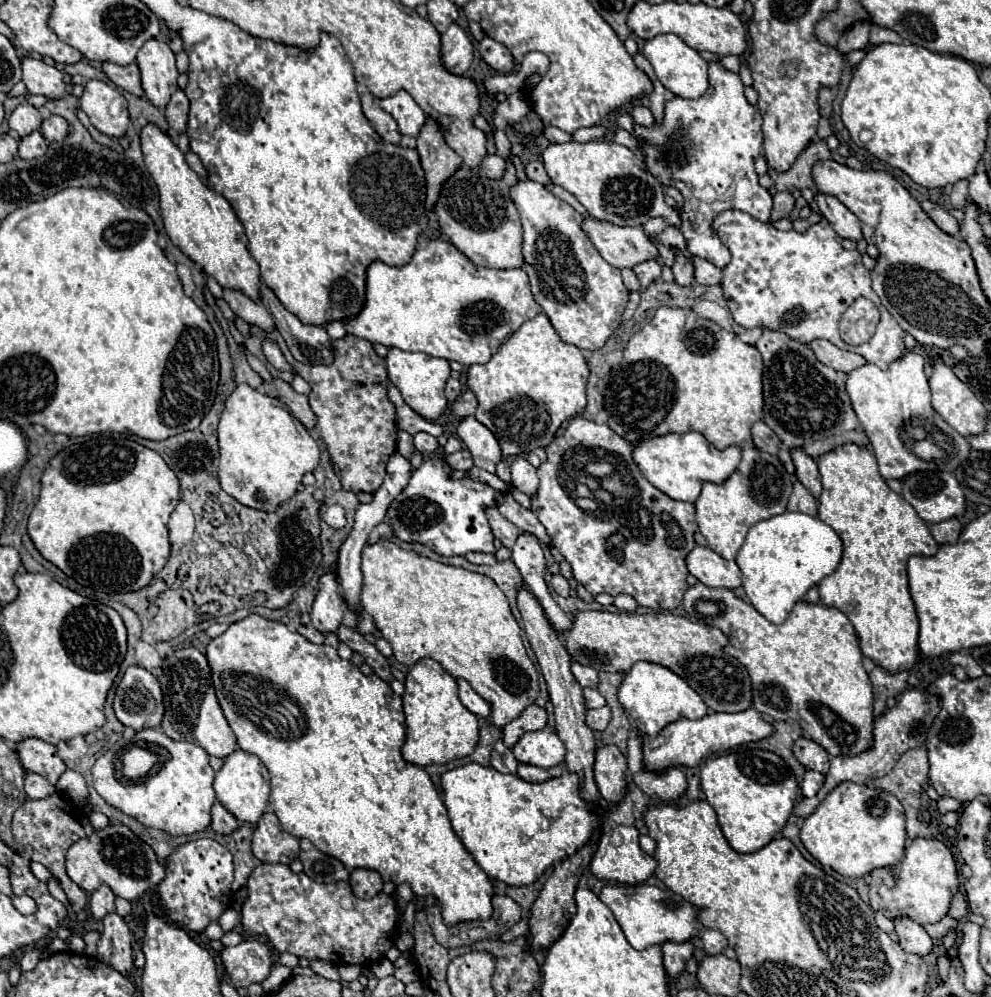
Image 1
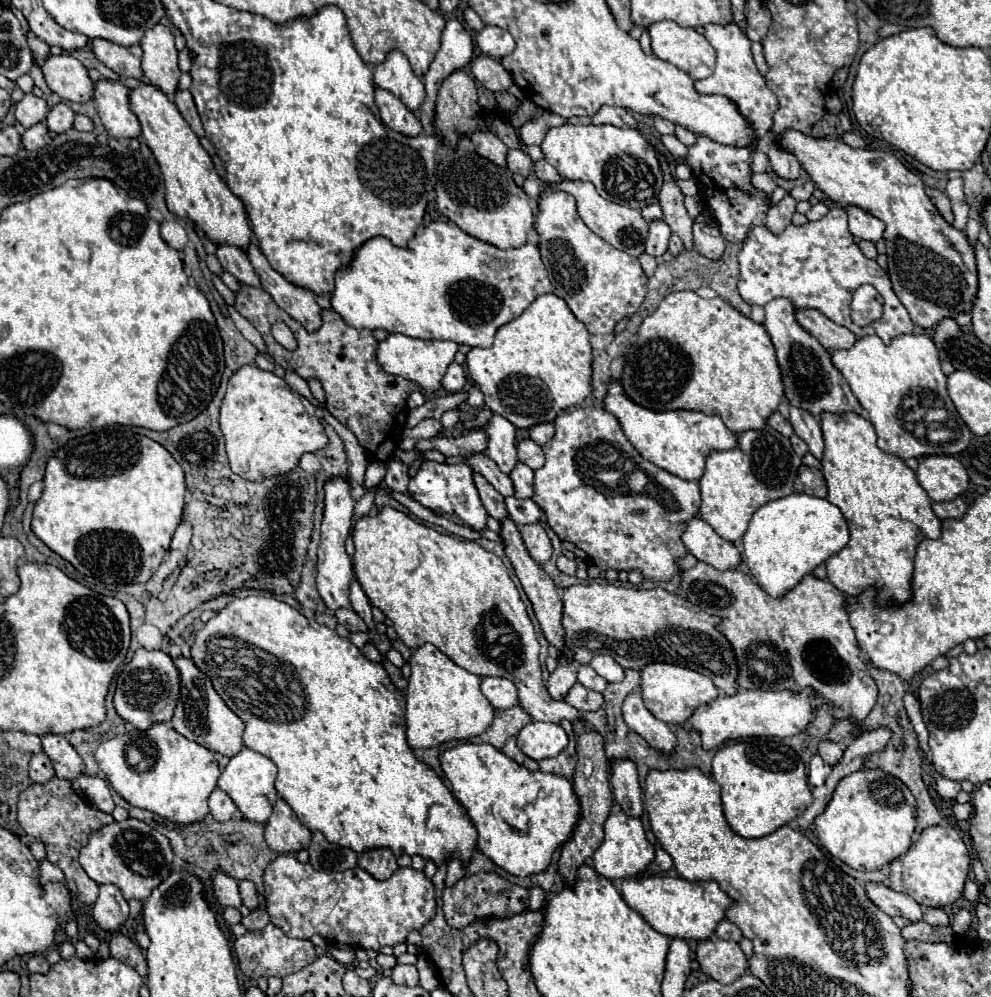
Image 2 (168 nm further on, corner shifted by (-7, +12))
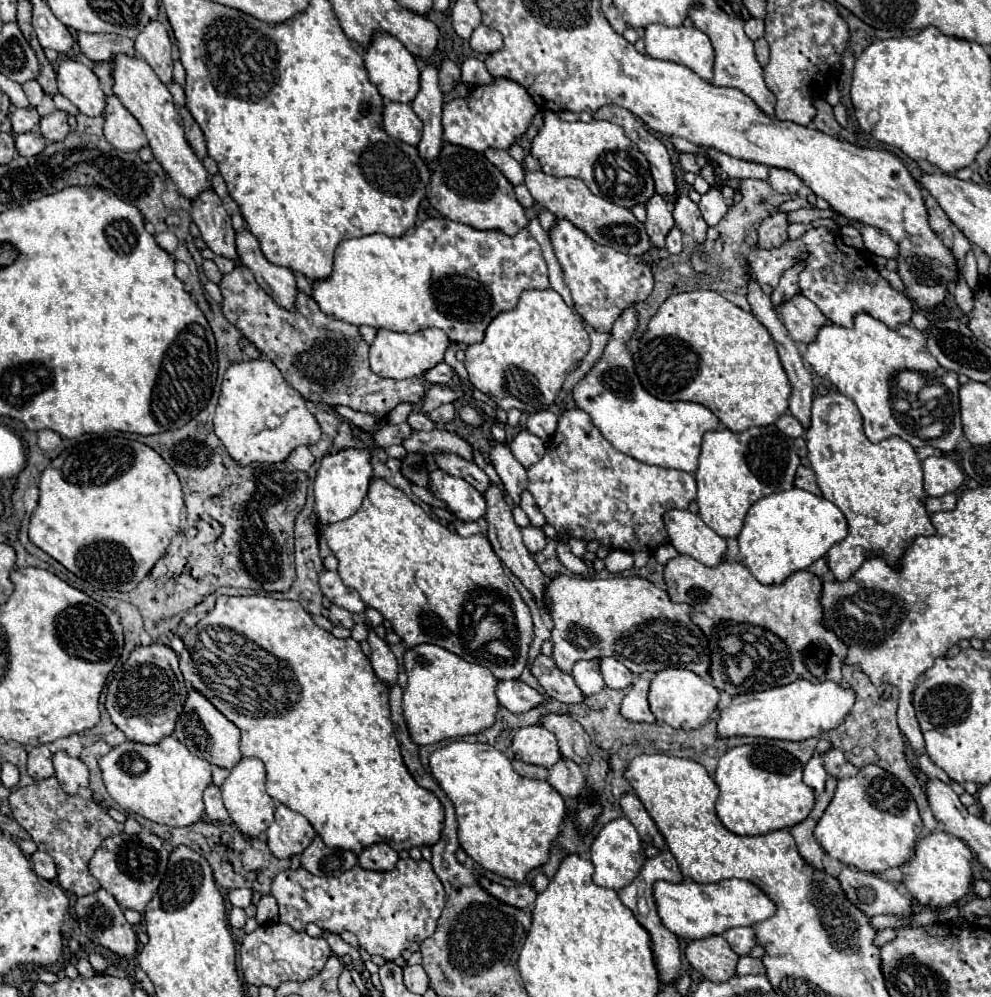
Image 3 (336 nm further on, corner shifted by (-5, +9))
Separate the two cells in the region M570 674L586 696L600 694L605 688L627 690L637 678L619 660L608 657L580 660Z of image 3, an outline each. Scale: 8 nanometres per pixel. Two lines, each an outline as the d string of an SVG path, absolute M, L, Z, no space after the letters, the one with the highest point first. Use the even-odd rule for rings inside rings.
M599 658L600 675L603 676L606 688L627 690L636 681L637 675L631 673L619 660Z
M597 659L578 661L570 674L586 696L600 694L606 688L603 676L600 675Z

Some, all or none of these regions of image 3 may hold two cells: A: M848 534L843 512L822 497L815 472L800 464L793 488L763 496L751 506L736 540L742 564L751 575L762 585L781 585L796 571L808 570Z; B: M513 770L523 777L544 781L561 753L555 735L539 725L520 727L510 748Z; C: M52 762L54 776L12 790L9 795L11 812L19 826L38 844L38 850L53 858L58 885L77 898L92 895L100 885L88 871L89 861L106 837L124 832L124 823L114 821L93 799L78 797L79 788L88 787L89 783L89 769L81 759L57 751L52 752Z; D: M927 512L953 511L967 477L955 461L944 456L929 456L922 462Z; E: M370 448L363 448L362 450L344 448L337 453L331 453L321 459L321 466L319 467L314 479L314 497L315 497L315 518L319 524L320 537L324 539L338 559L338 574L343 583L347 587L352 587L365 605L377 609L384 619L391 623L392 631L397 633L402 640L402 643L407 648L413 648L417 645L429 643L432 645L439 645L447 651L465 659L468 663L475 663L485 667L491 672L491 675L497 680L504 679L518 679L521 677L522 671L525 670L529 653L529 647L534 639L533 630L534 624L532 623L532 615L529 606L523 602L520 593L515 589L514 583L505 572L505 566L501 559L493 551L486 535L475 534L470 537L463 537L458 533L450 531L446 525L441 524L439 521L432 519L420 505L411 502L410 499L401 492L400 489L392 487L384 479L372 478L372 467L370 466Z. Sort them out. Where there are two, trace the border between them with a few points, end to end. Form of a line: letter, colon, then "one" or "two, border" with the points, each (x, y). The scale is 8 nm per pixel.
A: two, border (794, 487), (796, 486), (821, 496)
B: two, border (511, 756), (529, 763), (547, 768)
C: two, border (54, 775), (58, 784), (66, 792), (76, 794)
D: two, border (958, 493), (951, 492), (936, 497), (928, 496)
E: two, border (372, 478), (369, 481), (366, 494), (353, 514), (343, 520), (319, 526)

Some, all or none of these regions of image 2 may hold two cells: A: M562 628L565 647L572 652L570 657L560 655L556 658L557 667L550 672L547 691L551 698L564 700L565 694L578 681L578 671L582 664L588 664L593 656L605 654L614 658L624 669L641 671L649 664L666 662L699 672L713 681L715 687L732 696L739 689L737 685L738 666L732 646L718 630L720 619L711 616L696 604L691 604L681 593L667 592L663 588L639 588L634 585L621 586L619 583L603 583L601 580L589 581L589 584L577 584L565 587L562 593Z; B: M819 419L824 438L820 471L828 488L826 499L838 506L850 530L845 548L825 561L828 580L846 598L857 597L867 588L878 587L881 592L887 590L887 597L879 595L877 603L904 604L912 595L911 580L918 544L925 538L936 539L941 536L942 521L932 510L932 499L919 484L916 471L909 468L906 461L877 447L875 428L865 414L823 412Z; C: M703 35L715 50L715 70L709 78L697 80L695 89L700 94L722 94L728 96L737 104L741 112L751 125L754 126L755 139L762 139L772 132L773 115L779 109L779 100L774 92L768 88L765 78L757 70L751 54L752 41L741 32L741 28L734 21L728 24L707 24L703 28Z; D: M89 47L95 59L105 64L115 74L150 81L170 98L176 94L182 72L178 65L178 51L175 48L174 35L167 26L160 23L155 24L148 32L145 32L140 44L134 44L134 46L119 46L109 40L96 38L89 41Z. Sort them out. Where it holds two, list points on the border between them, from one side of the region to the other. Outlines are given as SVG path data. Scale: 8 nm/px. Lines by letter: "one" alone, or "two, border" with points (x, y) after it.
A: one
B: one
C: one
D: two, border (140, 44), (140, 68), (144, 79)

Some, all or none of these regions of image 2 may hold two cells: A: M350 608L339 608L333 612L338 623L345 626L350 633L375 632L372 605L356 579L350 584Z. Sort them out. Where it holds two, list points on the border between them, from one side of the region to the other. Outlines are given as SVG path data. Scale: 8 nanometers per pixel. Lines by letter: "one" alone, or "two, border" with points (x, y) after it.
A: two, border (351, 606), (364, 622), (368, 631)

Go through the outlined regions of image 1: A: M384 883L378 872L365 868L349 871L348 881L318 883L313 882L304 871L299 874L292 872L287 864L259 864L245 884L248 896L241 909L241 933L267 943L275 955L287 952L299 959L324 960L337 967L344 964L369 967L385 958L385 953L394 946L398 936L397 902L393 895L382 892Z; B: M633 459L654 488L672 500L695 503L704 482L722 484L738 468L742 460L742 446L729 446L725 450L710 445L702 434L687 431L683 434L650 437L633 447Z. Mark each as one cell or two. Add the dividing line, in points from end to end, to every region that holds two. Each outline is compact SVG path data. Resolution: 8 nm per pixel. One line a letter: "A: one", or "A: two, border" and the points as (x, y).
A: two, border (348, 881), (351, 891), (362, 899), (372, 897), (381, 891)
B: one

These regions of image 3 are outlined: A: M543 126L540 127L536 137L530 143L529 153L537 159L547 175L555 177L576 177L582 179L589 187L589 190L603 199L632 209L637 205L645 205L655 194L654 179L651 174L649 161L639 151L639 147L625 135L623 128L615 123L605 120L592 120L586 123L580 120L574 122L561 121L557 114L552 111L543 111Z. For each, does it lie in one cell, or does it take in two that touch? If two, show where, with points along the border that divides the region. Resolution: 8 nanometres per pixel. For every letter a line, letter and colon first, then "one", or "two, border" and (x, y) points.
A: one

